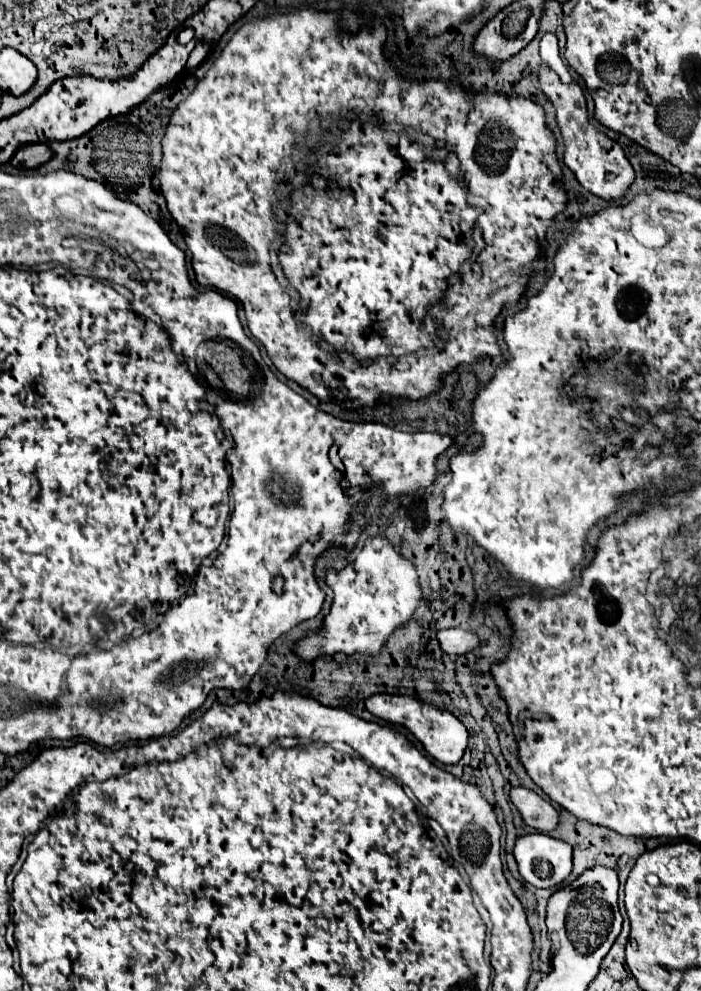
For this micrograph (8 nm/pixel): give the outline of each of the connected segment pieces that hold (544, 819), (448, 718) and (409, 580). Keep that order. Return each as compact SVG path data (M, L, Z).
M512 787L510 801L516 805L526 825L542 833L550 833L552 829L556 829L558 811L546 799L542 799L536 791L526 787Z
M386 693L368 697L366 709L384 721L404 725L406 729L410 729L416 735L416 739L424 745L424 749L440 763L446 763L446 765L458 763L464 755L464 749L468 745L468 731L462 725L462 721L458 721L448 709L424 703L412 695L386 695Z
M384 537L368 539L356 561L340 573L330 571L326 583L334 591L334 603L318 633L308 633L298 643L298 655L310 663L318 655L366 653L376 655L396 627L406 623L422 601L416 567L406 561Z

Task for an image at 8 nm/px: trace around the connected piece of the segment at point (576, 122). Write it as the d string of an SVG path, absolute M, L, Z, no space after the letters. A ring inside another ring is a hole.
M542 65L542 69L540 69L540 87L542 87L544 95L556 107L558 127L562 131L564 145L566 145L564 163L576 175L578 183L584 189L588 189L592 195L596 195L604 201L622 199L626 195L626 191L630 189L630 185L634 183L634 177L636 177L634 169L632 169L630 161L626 159L622 147L590 123L588 109L586 109L586 99L584 99L584 93L582 93L580 85L578 83L564 85L548 65Z

